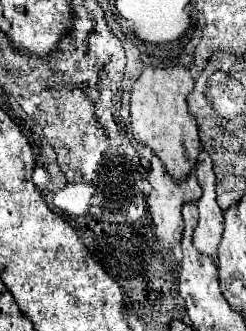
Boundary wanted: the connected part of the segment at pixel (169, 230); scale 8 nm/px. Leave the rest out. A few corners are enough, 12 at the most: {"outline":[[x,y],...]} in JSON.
{"outline":[[150,161],[148,209],[158,241],[182,237],[182,205],[202,195],[190,173],[176,181]]}

